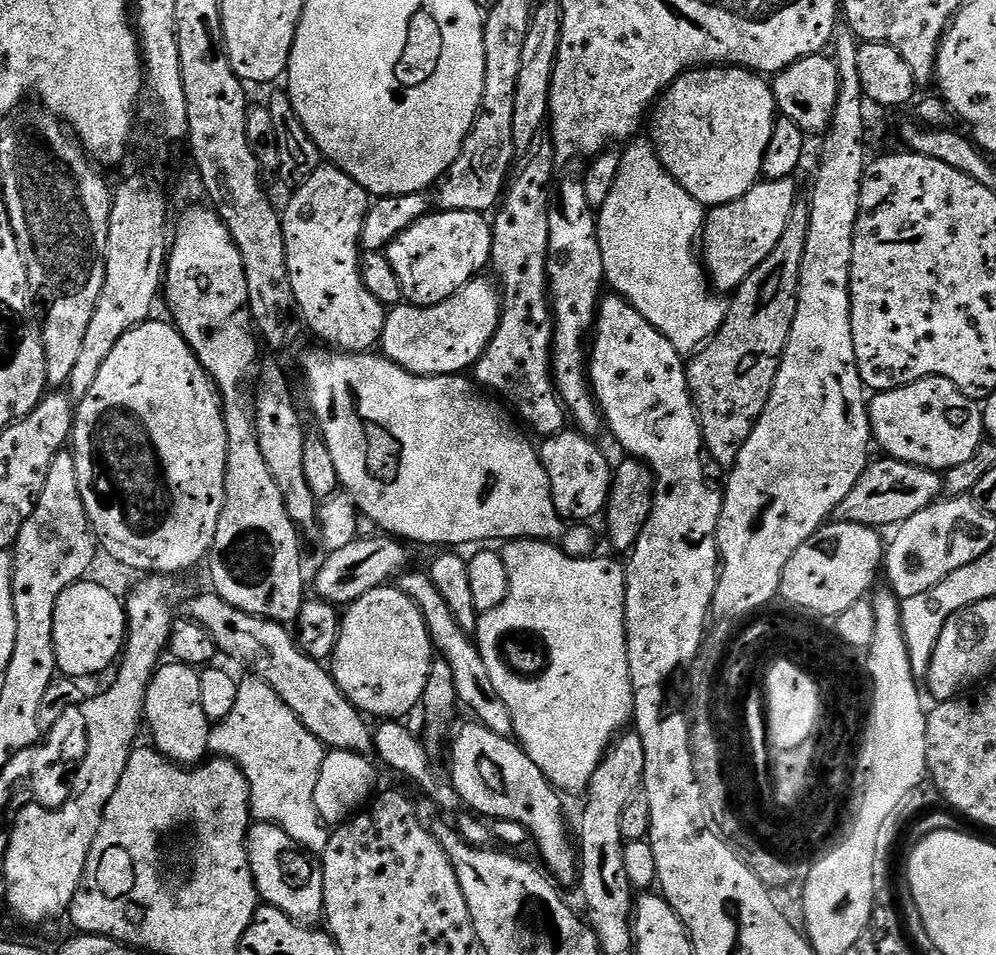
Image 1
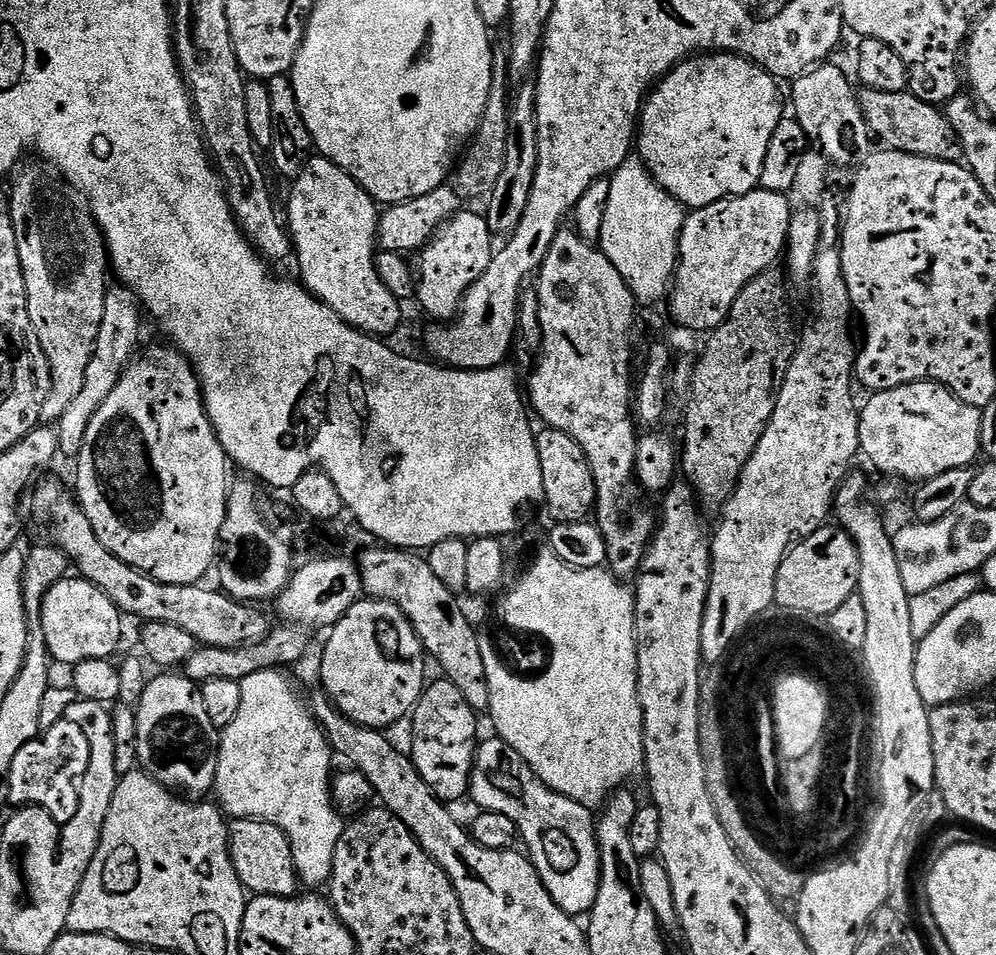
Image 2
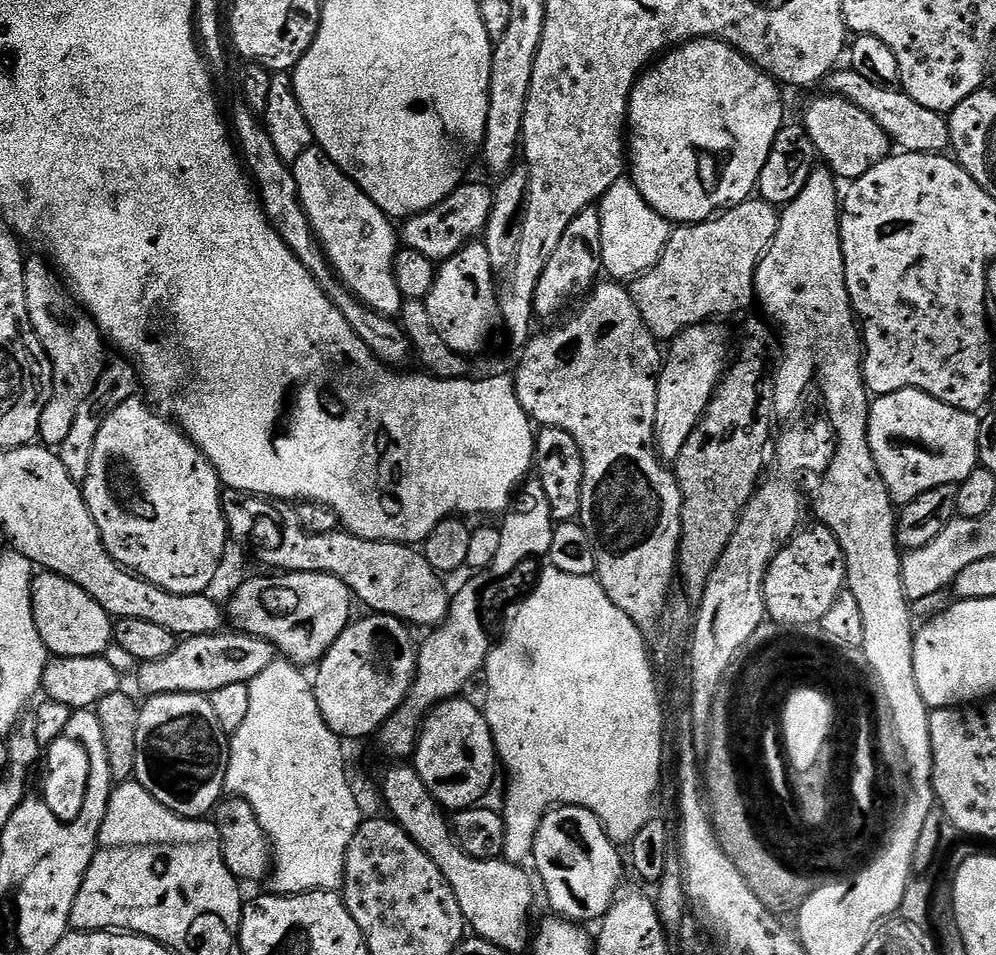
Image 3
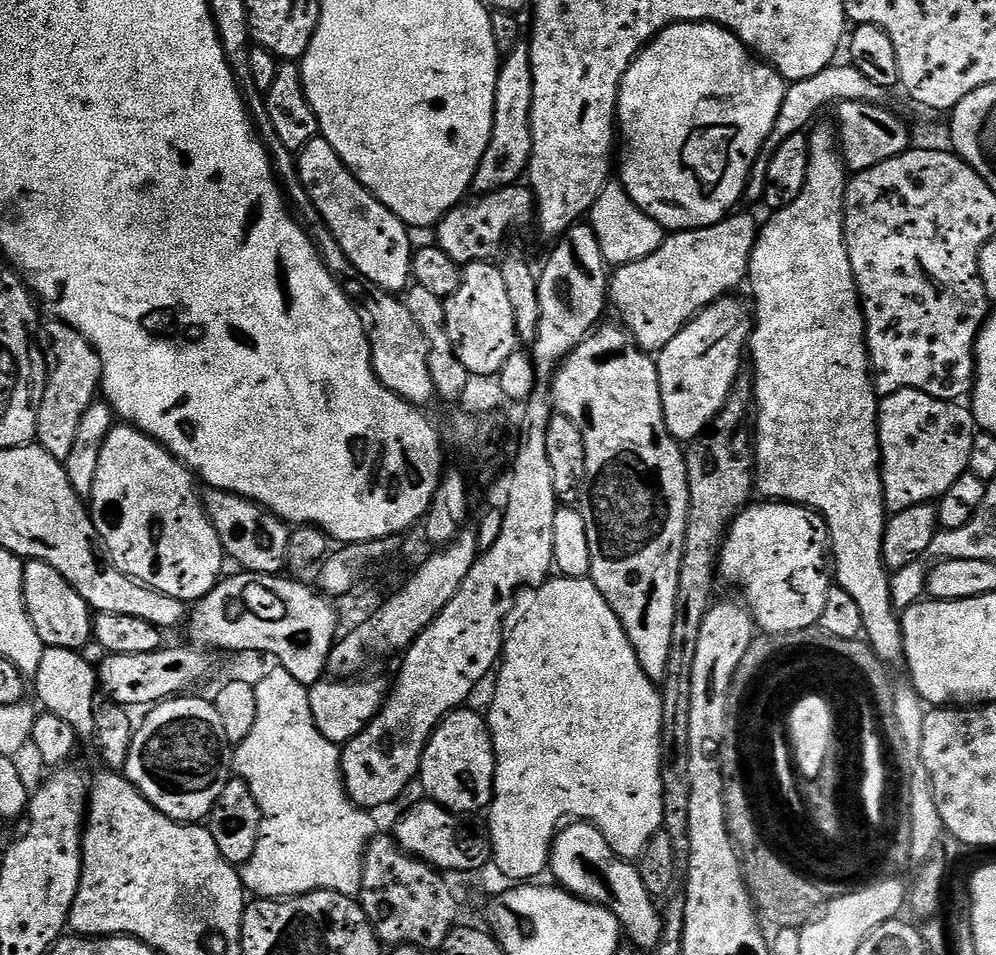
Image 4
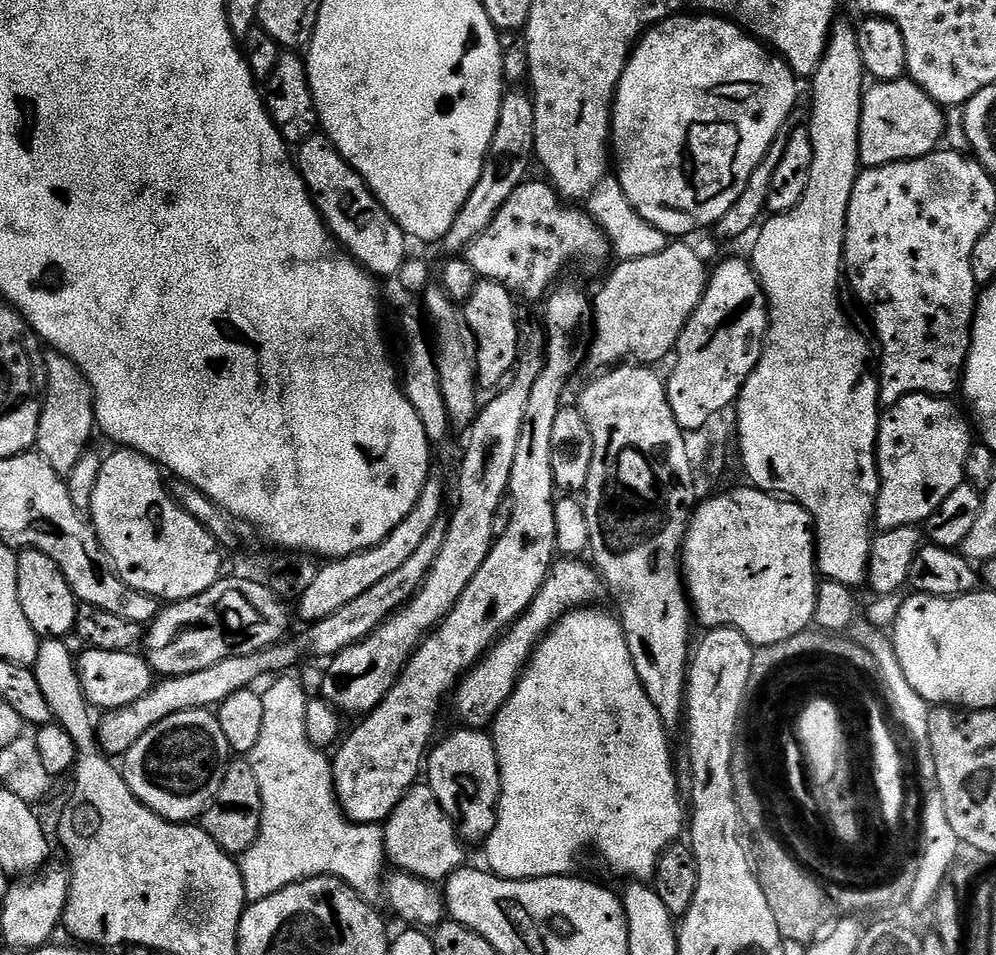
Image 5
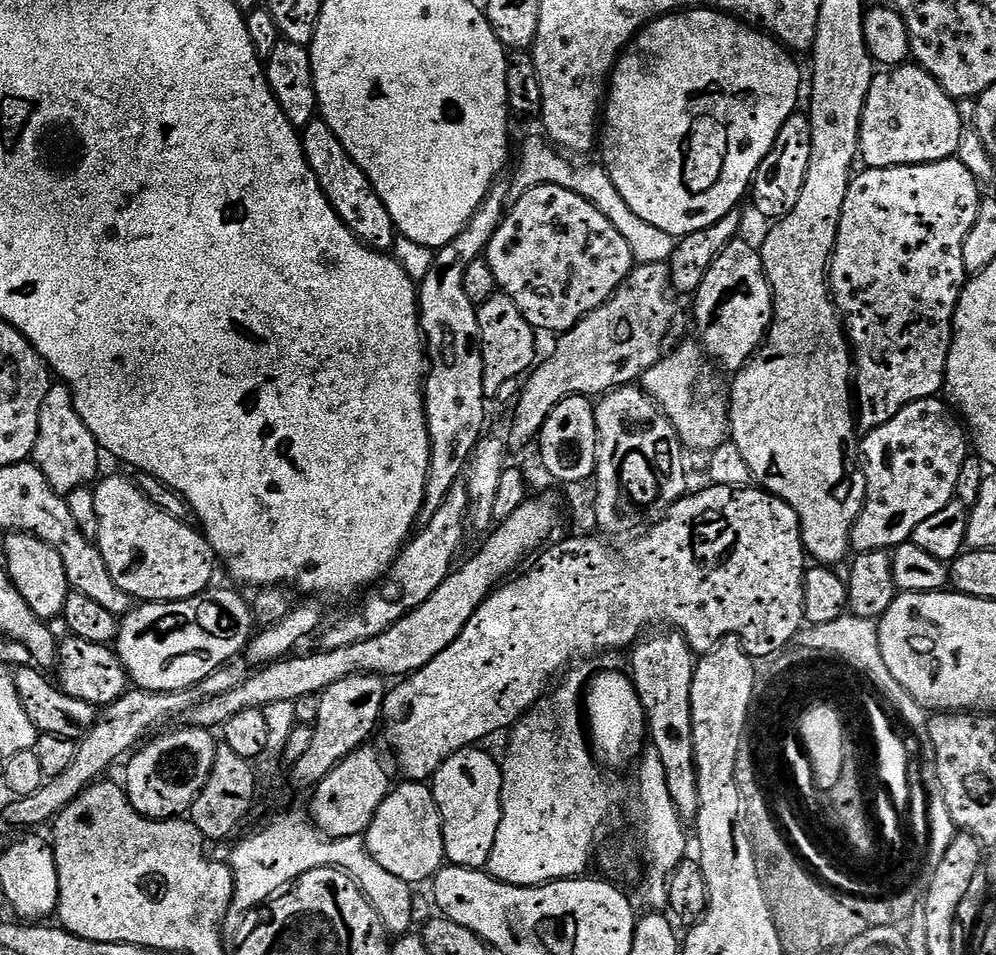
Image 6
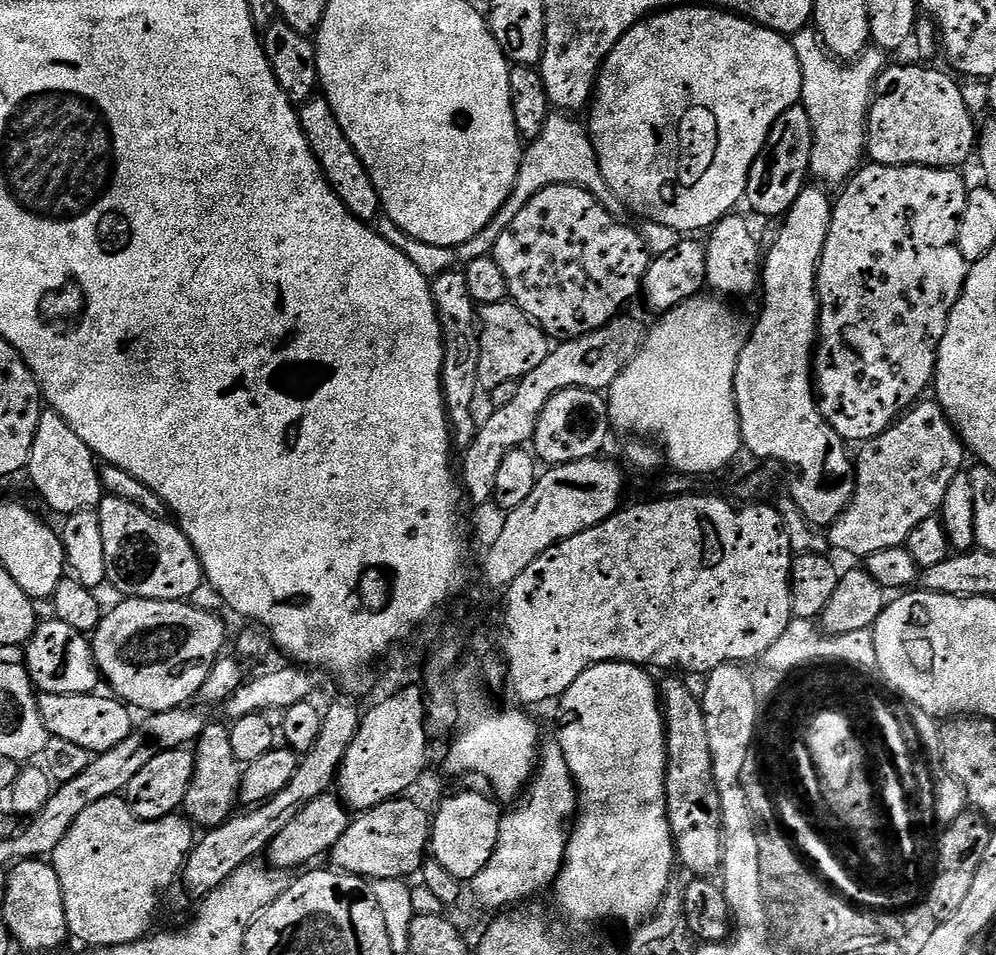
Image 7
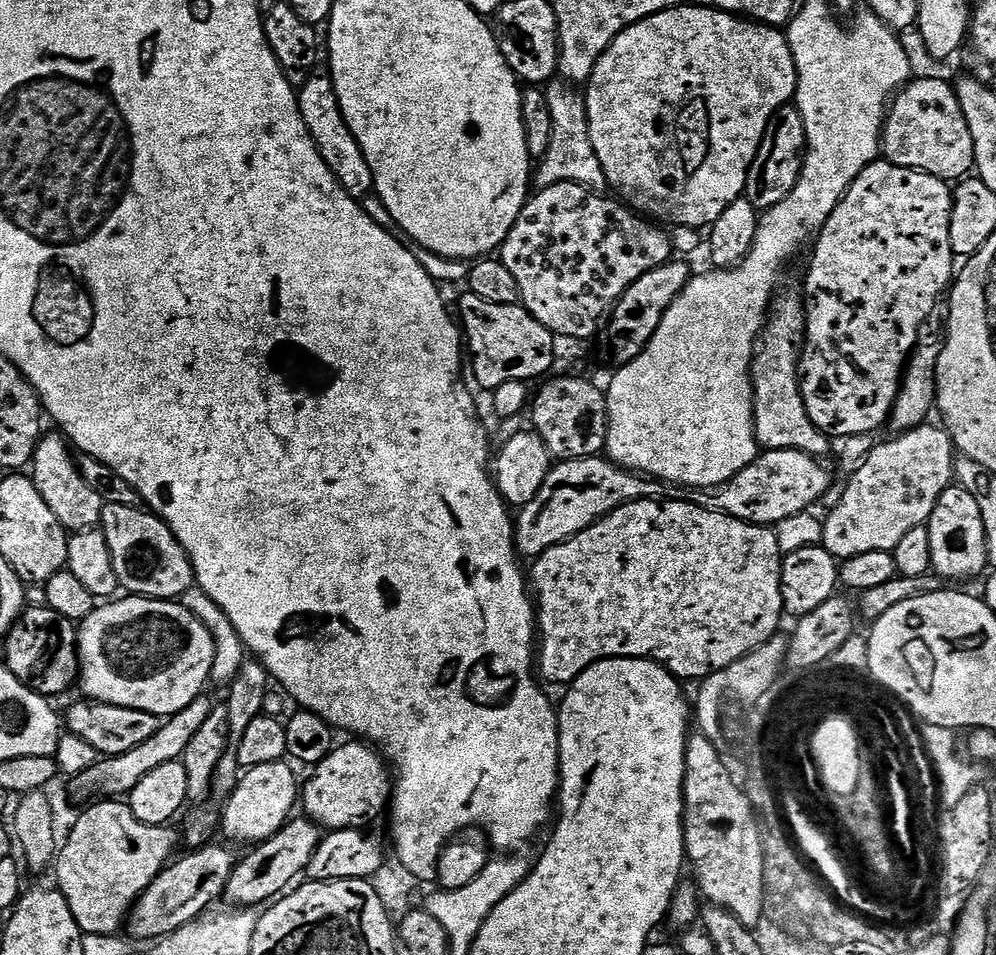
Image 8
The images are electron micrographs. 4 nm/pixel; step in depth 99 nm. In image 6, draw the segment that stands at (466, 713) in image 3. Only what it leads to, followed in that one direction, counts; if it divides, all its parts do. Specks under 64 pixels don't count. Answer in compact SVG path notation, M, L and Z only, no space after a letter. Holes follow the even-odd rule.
M480 746L464 748L446 758L432 776L430 787L442 818L445 861L449 865L484 870L494 850L494 840L498 838L498 826L504 813L504 770L499 759L495 760L482 749Z

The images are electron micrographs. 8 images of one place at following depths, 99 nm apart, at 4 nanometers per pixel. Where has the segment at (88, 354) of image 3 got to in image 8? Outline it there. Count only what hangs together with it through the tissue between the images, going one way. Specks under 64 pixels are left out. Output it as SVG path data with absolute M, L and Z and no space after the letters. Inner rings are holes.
M45 435L36 446L36 453L32 455L30 475L34 486L38 486L38 494L50 506L50 511L69 533L87 532L95 529L102 518L105 503L102 494L96 493L82 478L80 465L73 449L63 435Z

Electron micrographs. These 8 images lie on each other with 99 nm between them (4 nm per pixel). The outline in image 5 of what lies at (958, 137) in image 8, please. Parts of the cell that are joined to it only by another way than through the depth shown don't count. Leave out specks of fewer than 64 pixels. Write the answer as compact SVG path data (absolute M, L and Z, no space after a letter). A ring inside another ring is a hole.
M910 78L902 80L882 80L873 83L864 93L864 100L860 104L860 163L865 169L881 168L884 164L897 164L903 160L917 160L923 156L928 156L931 152L937 151L941 147L940 139L944 136L944 115L945 109L932 100L924 90L915 84Z

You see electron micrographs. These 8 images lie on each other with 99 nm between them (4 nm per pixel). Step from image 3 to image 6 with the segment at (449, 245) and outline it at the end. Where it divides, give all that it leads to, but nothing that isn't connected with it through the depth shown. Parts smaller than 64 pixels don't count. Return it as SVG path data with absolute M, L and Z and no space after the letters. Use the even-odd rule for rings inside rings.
M557 184L534 186L514 201L490 238L486 259L494 272L497 289L511 298L514 306L522 310L522 318L526 318L526 322L540 334L563 334L578 326L586 314L598 310L598 306L615 294L634 267L630 242L618 234L614 222L610 222L602 210L590 206L586 198Z

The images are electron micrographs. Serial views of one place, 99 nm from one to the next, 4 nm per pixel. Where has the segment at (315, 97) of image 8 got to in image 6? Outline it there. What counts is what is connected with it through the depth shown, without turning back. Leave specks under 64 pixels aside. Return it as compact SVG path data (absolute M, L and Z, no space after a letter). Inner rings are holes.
M317 118L303 129L302 139L306 162L310 162L310 170L314 170L314 174L318 178L318 186L322 186L322 190L326 194L330 206L334 206L338 218L342 218L344 225L367 248L387 253L395 245L398 233L396 227L392 225L392 219L382 198L378 198L370 178L366 178L366 174L362 174L362 170L356 165L354 158L350 158L350 154L346 154L342 142L338 142L334 130L330 130L330 126L324 123L323 119Z

